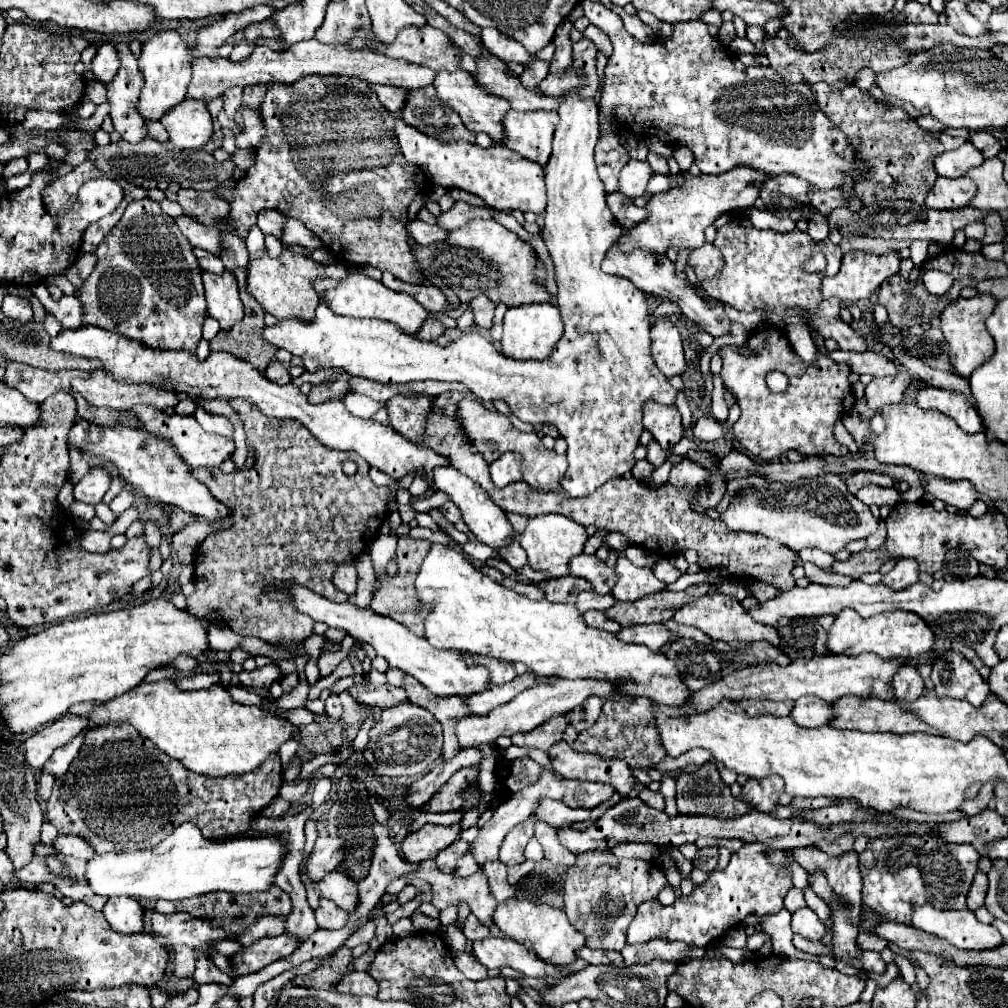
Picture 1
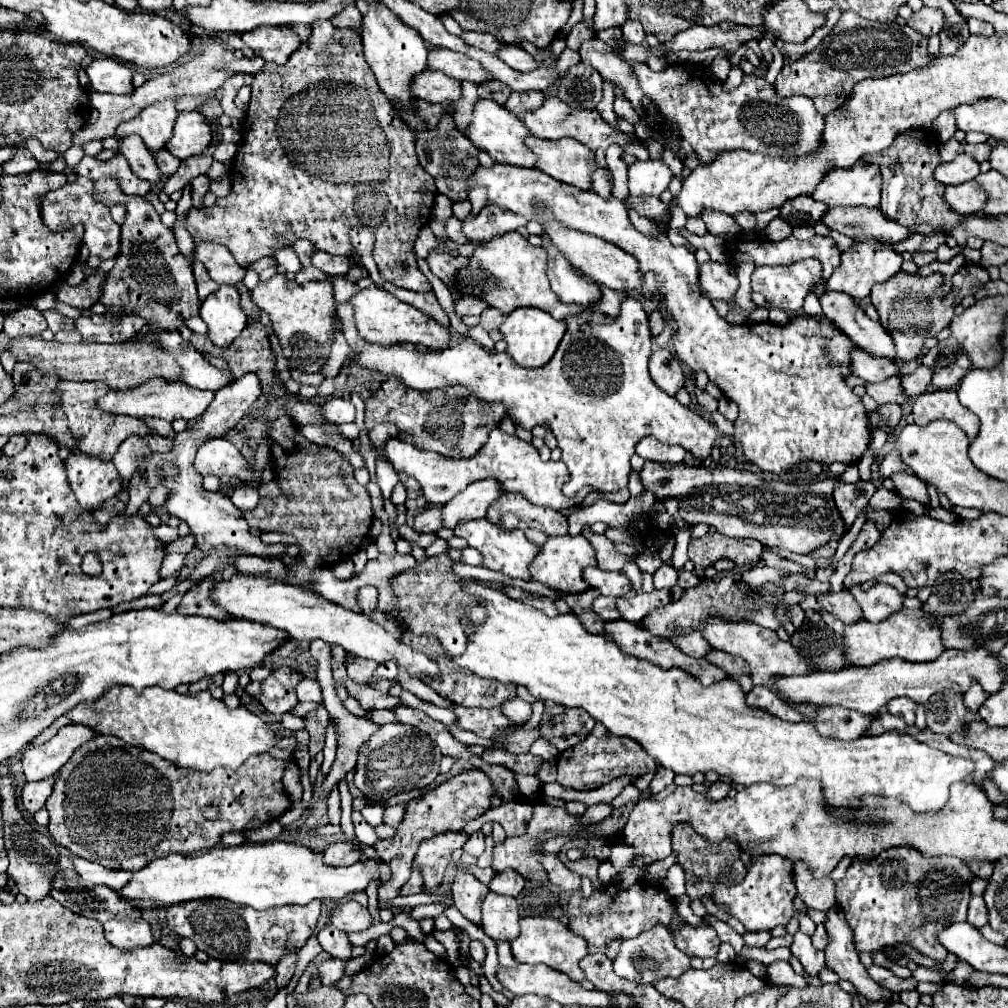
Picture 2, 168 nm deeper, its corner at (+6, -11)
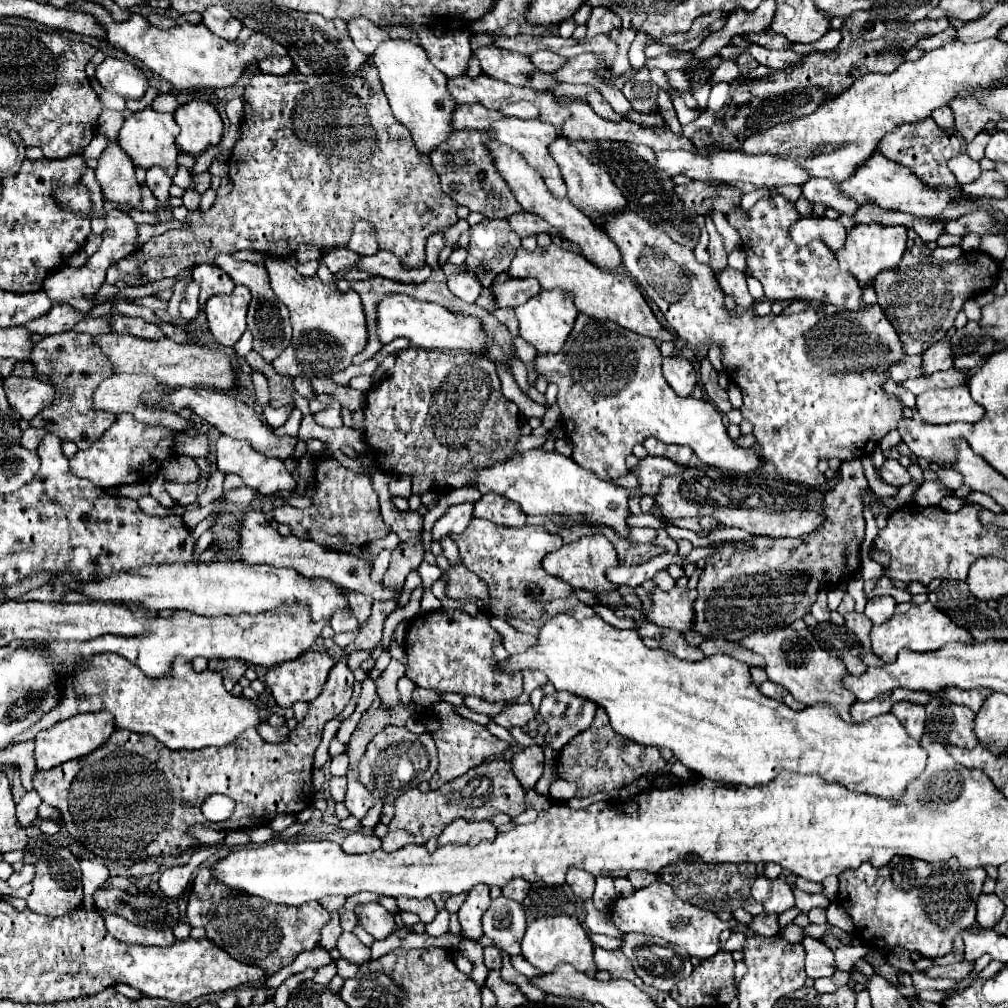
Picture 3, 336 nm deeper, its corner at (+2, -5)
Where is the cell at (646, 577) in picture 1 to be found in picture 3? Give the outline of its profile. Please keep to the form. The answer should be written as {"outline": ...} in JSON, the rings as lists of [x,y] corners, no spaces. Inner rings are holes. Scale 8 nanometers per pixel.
{"outline":[[[654,589],[648,597],[652,599],[652,607],[646,613],[646,619],[662,625],[662,627],[672,627],[678,631],[686,631],[690,629],[690,609],[692,609],[692,601],[696,597],[696,589],[670,589],[670,591],[662,591],[662,589]]]}

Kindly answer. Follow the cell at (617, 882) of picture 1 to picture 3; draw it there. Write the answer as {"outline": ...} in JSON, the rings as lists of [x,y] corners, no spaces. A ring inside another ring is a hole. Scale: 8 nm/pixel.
{"outline":[[[656,879],[648,887],[642,887],[634,891],[630,897],[620,897],[616,899],[612,911],[610,911],[612,923],[616,925],[618,931],[626,933],[646,933],[660,937],[664,941],[670,941],[690,953],[690,957],[698,959],[708,959],[712,957],[720,947],[718,947],[718,937],[724,929],[731,929],[740,923],[733,918],[729,922],[720,921],[712,911],[704,911],[696,905],[690,905],[688,901],[682,901],[676,897],[674,889],[666,885],[662,879]]]}

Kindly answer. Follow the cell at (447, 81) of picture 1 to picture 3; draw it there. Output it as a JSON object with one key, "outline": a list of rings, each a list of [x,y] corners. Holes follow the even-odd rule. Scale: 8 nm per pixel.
{"outline":[[[502,117],[502,119],[498,119],[498,121],[492,123],[490,131],[496,135],[496,139],[498,139],[502,145],[508,145],[512,151],[520,153],[520,155],[526,159],[526,163],[544,179],[546,187],[548,187],[556,197],[566,197],[566,185],[564,185],[562,173],[560,173],[560,167],[556,165],[556,161],[554,161],[552,155],[548,153],[550,141],[558,139],[558,133],[556,133],[556,129],[554,129],[550,123],[544,123],[544,121],[538,121],[538,119],[524,121],[524,119],[516,119],[516,117]]]}

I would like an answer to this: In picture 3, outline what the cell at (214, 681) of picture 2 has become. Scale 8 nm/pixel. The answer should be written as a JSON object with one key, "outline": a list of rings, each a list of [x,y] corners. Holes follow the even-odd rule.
{"outline":[[[208,661],[208,669],[218,671],[224,677],[224,687],[228,691],[232,691],[232,687],[244,675],[246,663],[242,663],[242,661]]]}

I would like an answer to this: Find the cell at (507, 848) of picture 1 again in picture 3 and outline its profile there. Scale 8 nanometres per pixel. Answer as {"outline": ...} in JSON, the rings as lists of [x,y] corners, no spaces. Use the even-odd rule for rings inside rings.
{"outline":[[[514,877],[510,879],[504,887],[502,887],[502,895],[504,897],[510,897],[510,899],[516,899],[516,901],[524,901],[524,897],[528,895],[528,889],[530,889],[530,883],[524,881],[522,877]]]}

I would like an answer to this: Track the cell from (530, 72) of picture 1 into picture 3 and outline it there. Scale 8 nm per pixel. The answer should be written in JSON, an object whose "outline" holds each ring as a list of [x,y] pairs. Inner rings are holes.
{"outline":[[[530,101],[508,103],[500,109],[500,113],[506,117],[518,117],[518,119],[538,119],[538,107]]]}

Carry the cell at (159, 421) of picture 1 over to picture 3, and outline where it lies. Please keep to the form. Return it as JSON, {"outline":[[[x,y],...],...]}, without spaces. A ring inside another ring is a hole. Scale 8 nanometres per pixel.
{"outline":[[[220,435],[216,441],[216,465],[222,473],[236,473],[244,479],[244,483],[252,489],[256,489],[260,495],[274,495],[278,491],[290,491],[296,489],[296,481],[286,471],[284,461],[278,457],[262,457],[258,451],[250,449],[250,445],[244,445],[244,441],[234,441],[226,435]]]}

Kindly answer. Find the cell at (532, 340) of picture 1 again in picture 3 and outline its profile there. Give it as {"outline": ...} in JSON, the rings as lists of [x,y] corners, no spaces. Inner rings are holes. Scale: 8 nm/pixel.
{"outline":[[[540,291],[532,299],[528,299],[524,305],[518,305],[516,319],[520,323],[520,337],[528,341],[538,353],[558,353],[570,335],[570,329],[576,321],[578,309],[572,301],[572,295],[556,293],[556,291]]]}

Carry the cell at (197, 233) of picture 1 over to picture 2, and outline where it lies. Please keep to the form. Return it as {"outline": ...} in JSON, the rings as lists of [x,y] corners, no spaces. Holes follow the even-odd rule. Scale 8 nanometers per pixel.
{"outline":[[[198,243],[194,247],[194,257],[204,263],[210,277],[220,285],[238,285],[246,275],[246,269],[240,267],[230,251],[218,243]]]}

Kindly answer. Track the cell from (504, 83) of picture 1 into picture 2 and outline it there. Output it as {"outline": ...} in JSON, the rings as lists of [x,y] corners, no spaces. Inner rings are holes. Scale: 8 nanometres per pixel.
{"outline":[[[548,97],[540,109],[520,115],[520,119],[522,119],[524,125],[532,131],[534,137],[542,137],[542,139],[574,137],[576,141],[580,141],[582,145],[586,145],[586,147],[592,149],[592,151],[596,151],[596,149],[606,149],[606,147],[610,147],[610,145],[620,145],[620,147],[624,147],[626,143],[632,141],[630,135],[626,135],[626,133],[622,133],[620,129],[608,125],[596,109],[572,109],[572,107],[568,107],[566,103],[562,103],[558,97]]]}

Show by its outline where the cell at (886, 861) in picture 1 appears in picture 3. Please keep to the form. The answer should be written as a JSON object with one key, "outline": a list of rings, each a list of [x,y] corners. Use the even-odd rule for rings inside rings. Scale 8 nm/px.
{"outline":[[[894,857],[890,863],[882,867],[874,867],[872,863],[862,863],[856,871],[844,871],[838,875],[840,889],[836,895],[836,903],[852,917],[856,933],[876,949],[904,947],[908,951],[916,951],[924,957],[944,957],[952,951],[954,937],[974,925],[976,915],[976,899],[982,893],[982,883],[986,879],[984,869],[964,869],[956,861],[928,863],[912,857]]]}

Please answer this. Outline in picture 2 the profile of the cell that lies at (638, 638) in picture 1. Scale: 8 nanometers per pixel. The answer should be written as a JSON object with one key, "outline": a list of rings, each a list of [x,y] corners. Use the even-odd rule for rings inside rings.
{"outline":[[[692,631],[690,635],[678,635],[670,639],[676,647],[680,647],[684,653],[692,655],[692,657],[706,657],[710,653],[710,643],[706,643],[706,639],[702,639],[700,631]]]}

